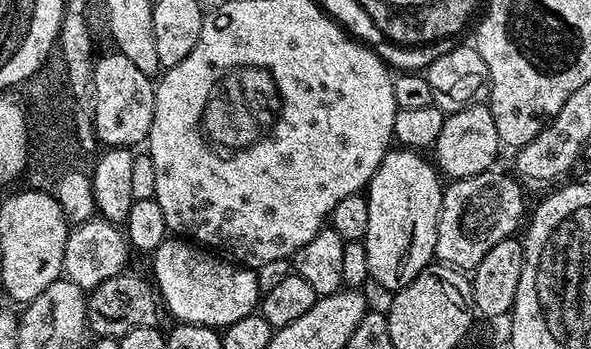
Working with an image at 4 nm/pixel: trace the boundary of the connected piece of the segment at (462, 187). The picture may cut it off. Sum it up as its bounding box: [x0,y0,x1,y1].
[437,172,524,271]

